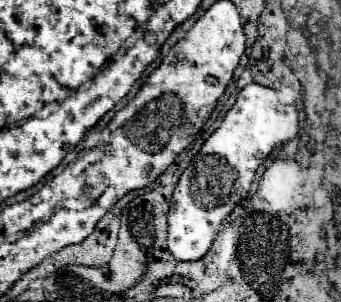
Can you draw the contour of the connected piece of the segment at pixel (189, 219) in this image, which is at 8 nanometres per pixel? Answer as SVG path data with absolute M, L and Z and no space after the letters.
M248 84L228 110L220 128L204 142L200 156L184 170L168 212L168 250L176 260L200 260L218 234L222 220L246 198L258 166L266 156L298 134L298 110L282 104L278 92Z

